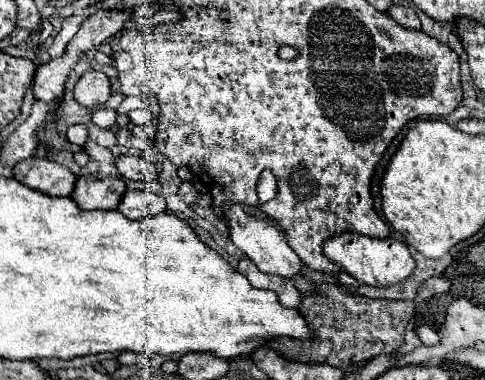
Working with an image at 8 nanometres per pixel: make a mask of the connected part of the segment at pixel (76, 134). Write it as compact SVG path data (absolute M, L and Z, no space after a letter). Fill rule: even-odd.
M77 124L71 125L68 128L66 135L70 143L83 147L89 137L89 132L84 125Z

